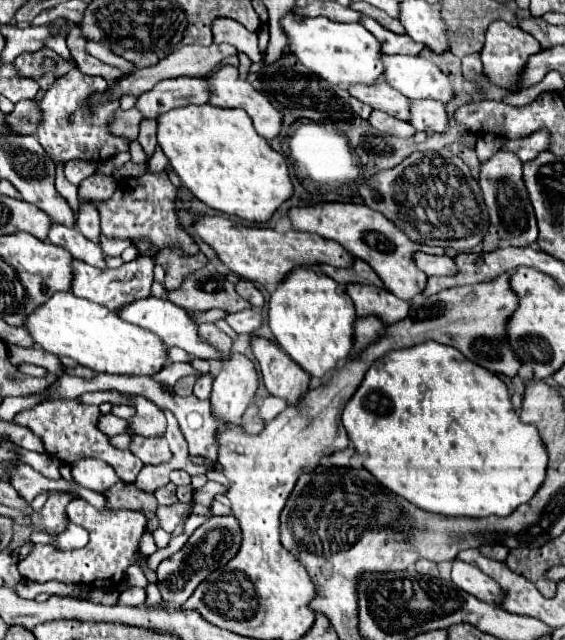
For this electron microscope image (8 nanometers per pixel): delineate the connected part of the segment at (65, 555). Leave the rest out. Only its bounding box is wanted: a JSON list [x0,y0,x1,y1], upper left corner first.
[18,497,156,589]

